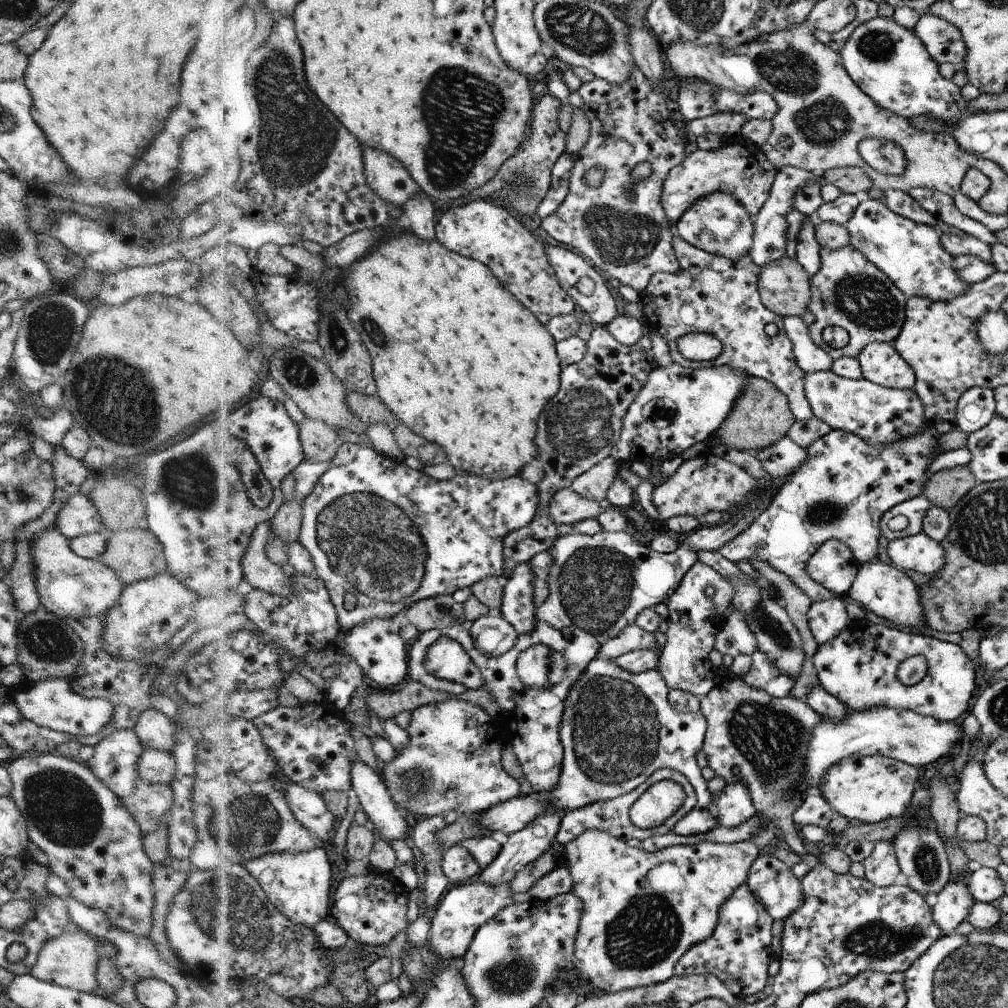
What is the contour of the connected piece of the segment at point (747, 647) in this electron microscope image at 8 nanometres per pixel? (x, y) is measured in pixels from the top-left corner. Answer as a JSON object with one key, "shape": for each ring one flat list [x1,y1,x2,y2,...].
{"shape":[[731,612,715,638,714,648,726,656,751,655,758,651,758,642,750,632,744,614]]}

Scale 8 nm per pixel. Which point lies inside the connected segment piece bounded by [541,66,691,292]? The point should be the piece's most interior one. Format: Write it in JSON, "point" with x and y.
{"point":[621,226]}

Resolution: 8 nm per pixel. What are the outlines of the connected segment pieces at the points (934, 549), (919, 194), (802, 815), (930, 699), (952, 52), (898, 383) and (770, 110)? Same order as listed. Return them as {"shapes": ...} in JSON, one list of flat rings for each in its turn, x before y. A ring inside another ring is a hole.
{"shapes":[[[923,530,896,540,889,540,886,552,890,560,904,570,916,570,926,576,936,575,945,566,945,549]],[[920,187,907,192,920,206,929,212,936,220,963,230,968,235,975,236,978,240,989,245,997,243,996,236,988,230,981,222,967,217,956,206,953,197,937,190]],[[810,788,802,806,794,812,793,820,798,829,807,824,814,824,828,829,832,816,834,816,832,808,830,808,829,802,826,802,821,790,819,788]],[[867,620,850,623,836,638,818,646,812,662,822,688,856,712,884,706,884,708,911,710,942,721,956,720,960,714,968,711,968,700,972,696,972,690,976,688,972,659,964,654,958,644,917,633,906,633,896,628,886,628,882,624,873,624],[918,654,928,661,928,671,920,682,907,687,898,680,896,673,900,662]],[[924,12,920,15,914,32,939,65,952,63,962,68,966,57,964,38,954,23]],[[871,342,857,359,863,378,874,384,906,390,917,384,916,371,898,354,893,343]],[[710,85,716,94,716,110,742,114,746,119,772,120,777,116,778,106,773,95,767,92,752,92,752,94,736,94,730,90,722,90]]]}

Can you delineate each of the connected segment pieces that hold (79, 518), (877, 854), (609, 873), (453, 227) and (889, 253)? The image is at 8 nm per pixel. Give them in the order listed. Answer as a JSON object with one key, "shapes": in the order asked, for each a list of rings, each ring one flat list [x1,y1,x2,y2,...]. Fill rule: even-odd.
{"shapes":[[[79,492,71,496,58,513,55,526,63,537,68,539,77,536,105,531,99,510,89,496]],[[879,841,876,843,872,854,862,863,865,877,877,887,894,885,894,880,901,871,896,850,890,842]],[[594,829,586,830,564,845,566,853,566,866,573,880,572,892,578,896,585,904,582,906,581,925,578,926,576,948,574,949,574,968,580,974,578,978,584,982,584,988,590,992,600,990,603,994,614,994,618,990,636,988,650,984,659,984,666,982,668,978,673,977,674,969,677,968,677,962,681,960,686,952,708,940,714,934,714,928,718,924,718,913,720,906,733,896,739,886,748,881,749,873,752,871,753,862,760,857,759,848,751,840,742,840,740,842,696,842,696,844,686,844,686,846,669,846,664,850,658,850,655,853,646,853,641,850,634,850,623,840,608,834,606,831]],[[474,198,464,204,449,205,438,219,437,233,440,242,450,250,488,266,494,276,534,314,555,317,575,312,572,298,561,287,554,267,548,262,541,237,526,229,523,222,502,204]],[[862,197,845,227,848,229,849,244,861,251,874,266,885,271,907,299,922,296,935,302,946,302,968,290,969,284,958,278,953,265,954,257,942,248,940,232,933,226,902,218,886,203]]]}

